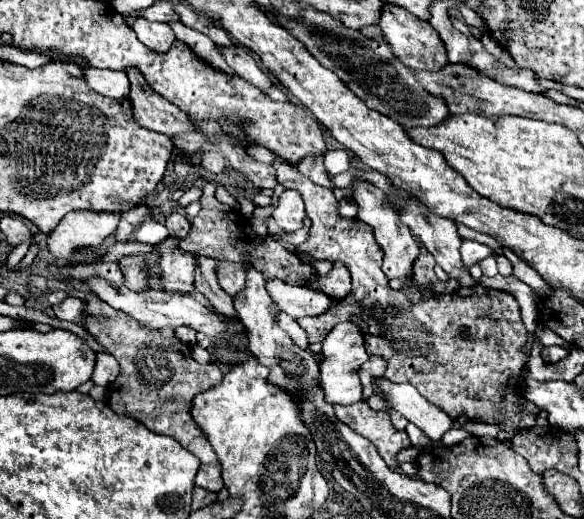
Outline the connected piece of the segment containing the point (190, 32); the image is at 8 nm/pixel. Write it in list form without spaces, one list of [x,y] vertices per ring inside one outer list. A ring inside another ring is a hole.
[[[167,23],[167,25],[173,29],[173,33],[177,35],[179,41],[187,43],[193,51],[197,51],[197,53],[203,55],[205,59],[211,59],[211,65],[213,65],[215,69],[219,69],[219,71],[223,71],[223,73],[227,73],[227,75],[239,77],[239,75],[225,63],[225,59],[223,59],[223,57],[219,55],[219,51],[215,49],[215,43],[213,43],[207,35],[203,35],[203,33],[195,31],[195,29],[191,29],[191,27],[183,25],[183,23],[175,23],[175,25]]]

